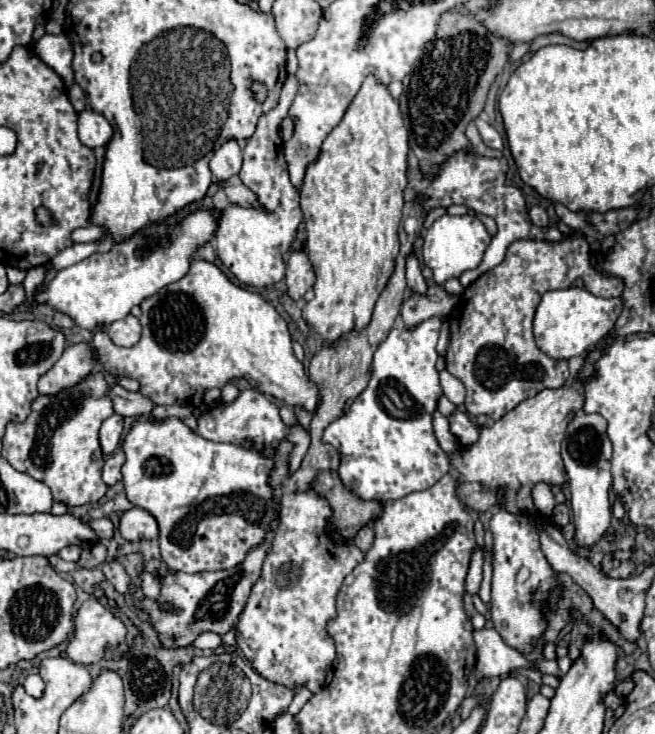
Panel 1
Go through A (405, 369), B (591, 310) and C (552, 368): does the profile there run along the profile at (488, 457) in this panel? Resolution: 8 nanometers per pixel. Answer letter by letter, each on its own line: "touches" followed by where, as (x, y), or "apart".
A: touches (450, 462)
B: touches (592, 349)
C: touches (525, 400)

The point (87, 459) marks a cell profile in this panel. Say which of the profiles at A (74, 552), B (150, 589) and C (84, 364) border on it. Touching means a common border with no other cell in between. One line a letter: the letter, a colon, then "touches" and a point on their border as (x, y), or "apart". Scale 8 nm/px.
A: apart
B: apart
C: touches (65, 388)

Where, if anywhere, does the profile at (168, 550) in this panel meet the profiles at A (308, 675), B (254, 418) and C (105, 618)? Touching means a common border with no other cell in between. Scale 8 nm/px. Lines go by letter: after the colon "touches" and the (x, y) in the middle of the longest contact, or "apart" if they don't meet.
A: touches (278, 509)
B: touches (216, 440)
C: apart

